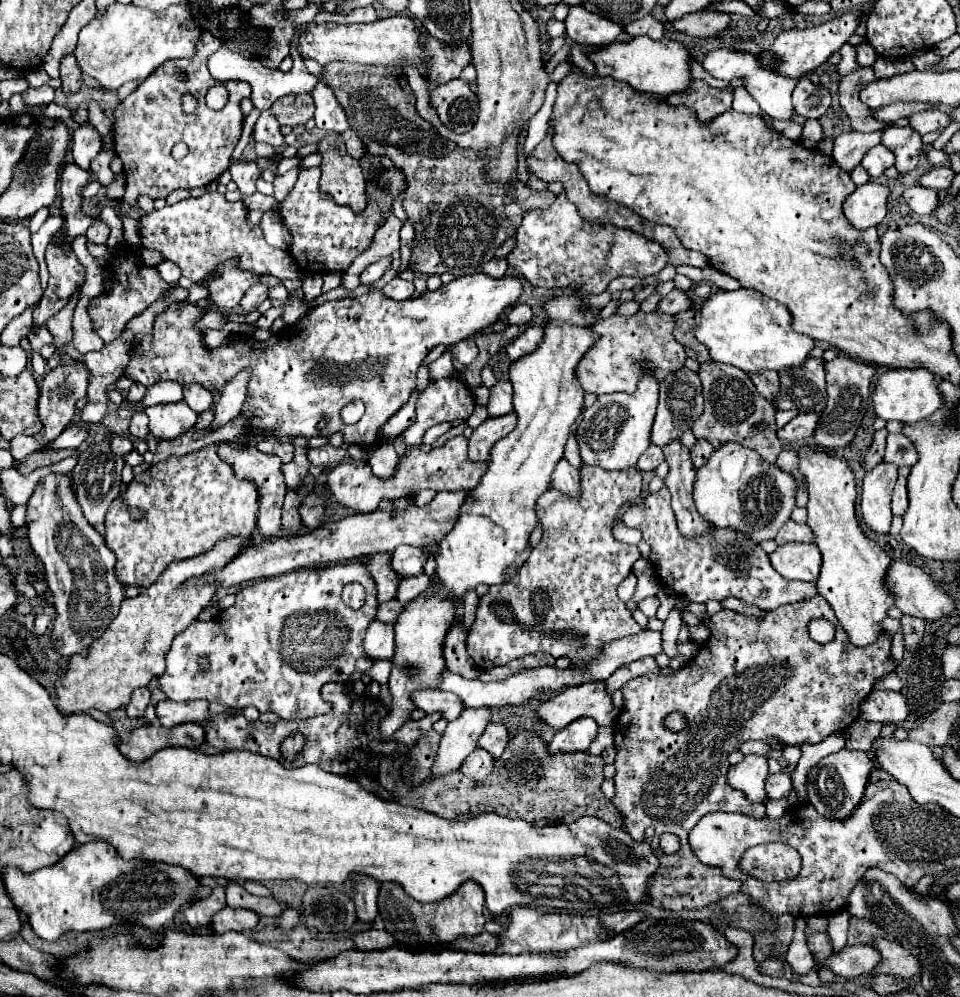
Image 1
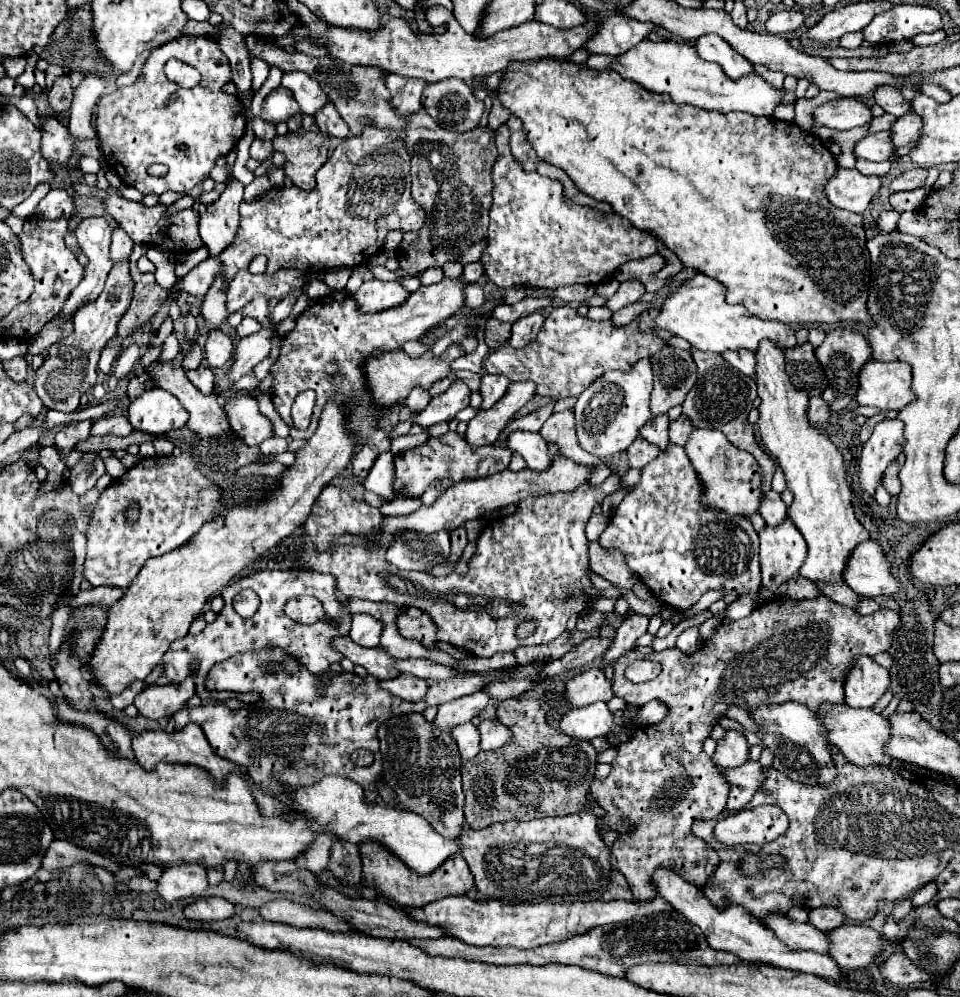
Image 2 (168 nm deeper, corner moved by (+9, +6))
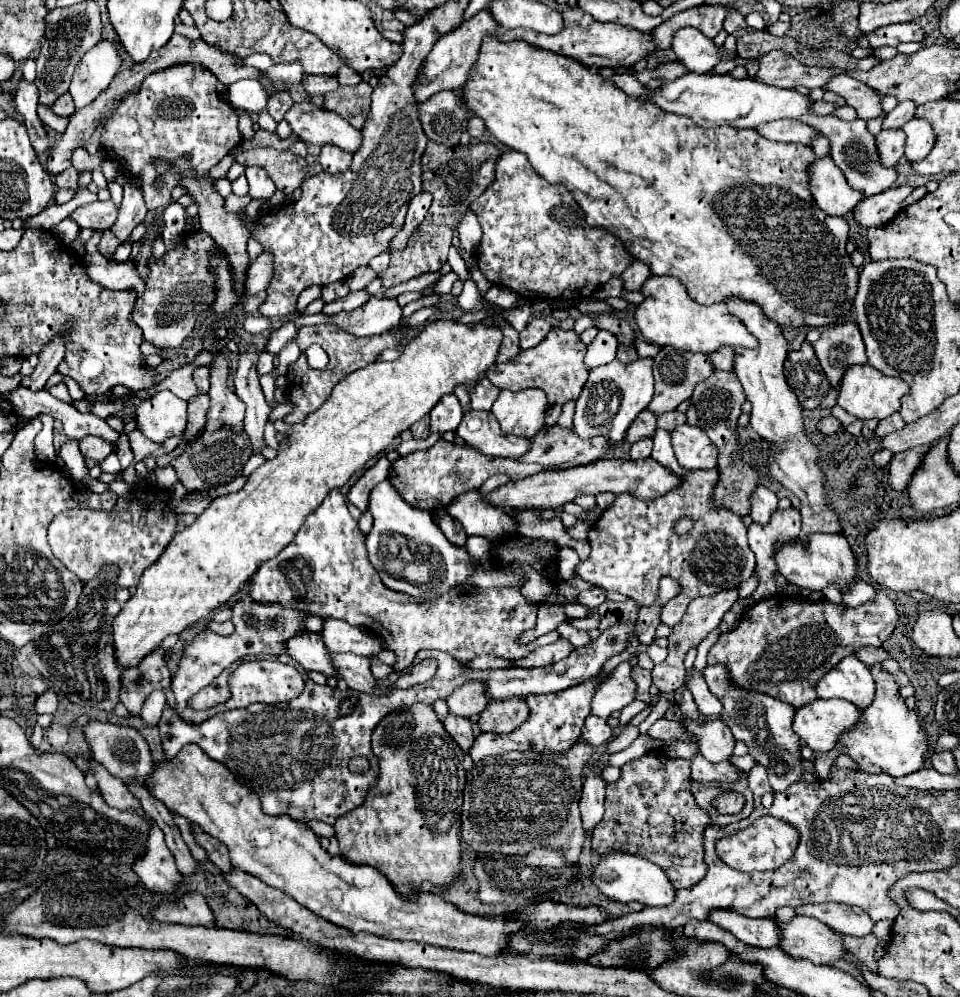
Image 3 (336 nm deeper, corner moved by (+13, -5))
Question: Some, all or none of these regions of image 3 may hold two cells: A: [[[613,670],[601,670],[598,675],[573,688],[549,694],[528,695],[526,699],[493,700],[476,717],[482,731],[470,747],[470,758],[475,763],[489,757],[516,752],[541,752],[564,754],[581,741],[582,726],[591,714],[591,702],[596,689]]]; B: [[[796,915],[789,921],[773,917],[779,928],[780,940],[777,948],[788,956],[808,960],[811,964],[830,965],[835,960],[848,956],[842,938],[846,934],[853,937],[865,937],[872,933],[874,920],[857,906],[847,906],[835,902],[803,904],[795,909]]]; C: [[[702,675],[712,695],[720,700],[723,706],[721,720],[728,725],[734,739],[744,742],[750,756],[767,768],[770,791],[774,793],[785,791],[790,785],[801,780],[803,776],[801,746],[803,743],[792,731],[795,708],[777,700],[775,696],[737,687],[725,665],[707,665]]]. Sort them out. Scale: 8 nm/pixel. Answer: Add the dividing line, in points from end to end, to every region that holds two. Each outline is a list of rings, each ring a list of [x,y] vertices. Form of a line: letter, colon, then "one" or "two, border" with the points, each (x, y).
A: two, border (525, 699), (528, 713), (520, 725), (506, 734), (492, 731), (482, 733)
B: two, border (796, 915), (806, 915), (818, 919), (843, 936)
C: one

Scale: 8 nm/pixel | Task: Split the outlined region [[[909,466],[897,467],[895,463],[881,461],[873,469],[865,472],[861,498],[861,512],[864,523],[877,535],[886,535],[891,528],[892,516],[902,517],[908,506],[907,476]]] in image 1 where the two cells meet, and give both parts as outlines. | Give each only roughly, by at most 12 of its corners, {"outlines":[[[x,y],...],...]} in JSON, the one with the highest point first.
{"outlines":[[[881,461],[865,472],[864,523],[877,535],[891,528],[890,499],[899,466]],[[909,466],[899,467],[890,499],[892,516],[902,517],[908,506]]]}

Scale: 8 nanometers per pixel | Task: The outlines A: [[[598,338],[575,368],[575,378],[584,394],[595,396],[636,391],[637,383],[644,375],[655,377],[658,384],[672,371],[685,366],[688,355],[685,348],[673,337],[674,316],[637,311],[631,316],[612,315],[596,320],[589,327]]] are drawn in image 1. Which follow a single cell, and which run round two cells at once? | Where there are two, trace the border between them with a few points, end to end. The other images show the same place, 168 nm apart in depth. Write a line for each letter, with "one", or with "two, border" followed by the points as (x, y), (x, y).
A: one

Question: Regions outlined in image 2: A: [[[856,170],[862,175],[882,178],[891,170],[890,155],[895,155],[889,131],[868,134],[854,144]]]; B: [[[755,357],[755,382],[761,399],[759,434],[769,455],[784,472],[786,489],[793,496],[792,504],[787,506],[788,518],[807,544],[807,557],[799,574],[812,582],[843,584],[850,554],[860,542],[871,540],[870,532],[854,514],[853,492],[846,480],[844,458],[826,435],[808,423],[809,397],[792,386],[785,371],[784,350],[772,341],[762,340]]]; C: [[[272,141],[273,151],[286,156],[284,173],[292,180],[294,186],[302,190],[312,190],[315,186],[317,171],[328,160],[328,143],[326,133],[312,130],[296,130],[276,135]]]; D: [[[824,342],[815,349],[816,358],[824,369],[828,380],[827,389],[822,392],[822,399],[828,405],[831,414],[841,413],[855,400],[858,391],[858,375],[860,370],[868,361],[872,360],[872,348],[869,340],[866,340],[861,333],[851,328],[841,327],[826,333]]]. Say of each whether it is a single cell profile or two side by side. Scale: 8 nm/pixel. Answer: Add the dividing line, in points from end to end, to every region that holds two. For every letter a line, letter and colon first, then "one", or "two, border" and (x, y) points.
A: two, border (857, 159), (873, 161), (889, 162)
B: one
C: one
D: one

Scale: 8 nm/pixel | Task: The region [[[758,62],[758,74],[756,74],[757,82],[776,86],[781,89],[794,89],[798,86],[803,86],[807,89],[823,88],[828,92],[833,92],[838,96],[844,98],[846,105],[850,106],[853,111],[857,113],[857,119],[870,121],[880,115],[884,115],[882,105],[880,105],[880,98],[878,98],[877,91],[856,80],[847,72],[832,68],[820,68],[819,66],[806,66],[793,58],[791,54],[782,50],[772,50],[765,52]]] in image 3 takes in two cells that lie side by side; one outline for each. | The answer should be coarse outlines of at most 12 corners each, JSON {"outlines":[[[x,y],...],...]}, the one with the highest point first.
{"outlines":[[[765,52],[757,82],[781,89],[824,88],[843,70],[806,66]],[[847,72],[823,89],[842,96],[857,119],[884,115],[877,91]]]}

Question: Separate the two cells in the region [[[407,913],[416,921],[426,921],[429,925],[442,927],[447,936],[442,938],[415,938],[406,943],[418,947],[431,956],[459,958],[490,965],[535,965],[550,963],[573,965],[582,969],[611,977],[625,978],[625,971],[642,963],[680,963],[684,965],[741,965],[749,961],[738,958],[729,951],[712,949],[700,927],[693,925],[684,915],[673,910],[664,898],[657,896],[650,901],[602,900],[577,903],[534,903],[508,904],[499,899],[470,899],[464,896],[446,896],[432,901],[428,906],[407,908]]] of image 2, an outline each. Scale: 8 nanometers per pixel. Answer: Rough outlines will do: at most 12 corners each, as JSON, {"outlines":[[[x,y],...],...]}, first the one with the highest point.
{"outlines":[[[664,898],[407,908],[475,947],[537,949],[673,909]],[[673,909],[537,949],[456,937],[406,943],[490,965],[573,965],[611,977],[642,963],[741,965]]]}

